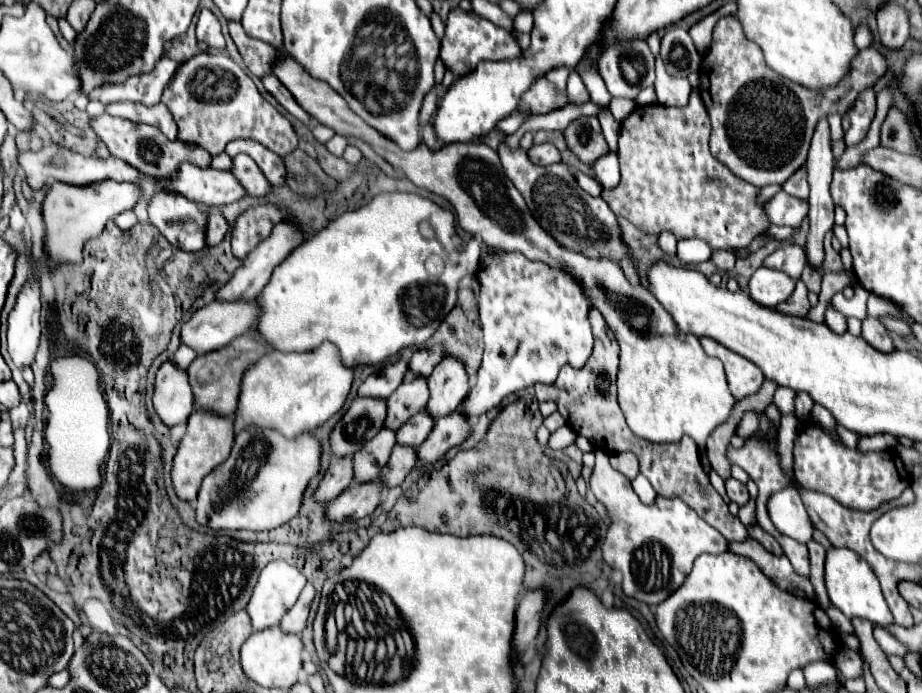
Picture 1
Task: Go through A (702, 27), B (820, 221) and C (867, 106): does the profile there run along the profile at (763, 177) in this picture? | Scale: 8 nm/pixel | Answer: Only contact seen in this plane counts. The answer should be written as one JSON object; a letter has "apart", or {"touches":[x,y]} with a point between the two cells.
{"A":{"touches":[713,28]},"B":{"touches":[810,141]},"C":{"touches":[859,94]}}

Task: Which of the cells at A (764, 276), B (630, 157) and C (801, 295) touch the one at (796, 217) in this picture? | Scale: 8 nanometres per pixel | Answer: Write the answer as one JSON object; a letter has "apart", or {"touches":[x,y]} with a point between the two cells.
{"A":"apart","B":{"touches":[766,214]},"C":"apart"}

